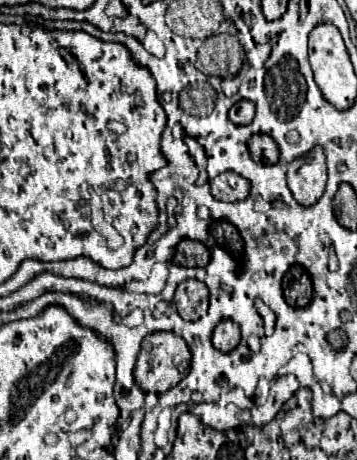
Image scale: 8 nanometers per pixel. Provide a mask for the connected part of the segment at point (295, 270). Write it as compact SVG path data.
M292 266L282 280L284 298L290 306L306 306L312 296L312 282L302 266Z

